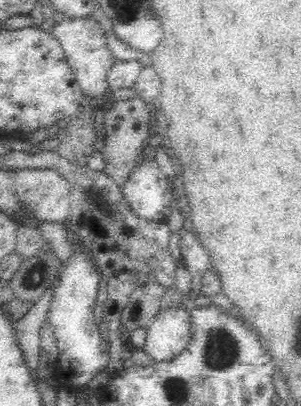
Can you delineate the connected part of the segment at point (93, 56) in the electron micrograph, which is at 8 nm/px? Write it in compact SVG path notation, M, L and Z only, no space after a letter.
M90 16L84 18L65 17L58 23L55 23L50 33L61 42L67 61L80 87L80 93L89 99L104 99L109 90L108 75L116 61L112 52L106 46L104 30Z

